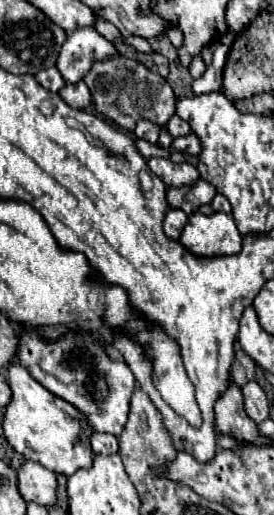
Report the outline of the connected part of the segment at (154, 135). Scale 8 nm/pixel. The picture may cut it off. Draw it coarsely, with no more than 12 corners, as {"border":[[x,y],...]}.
{"border":[[149,120],[137,122],[137,138],[157,144],[159,128]]}

